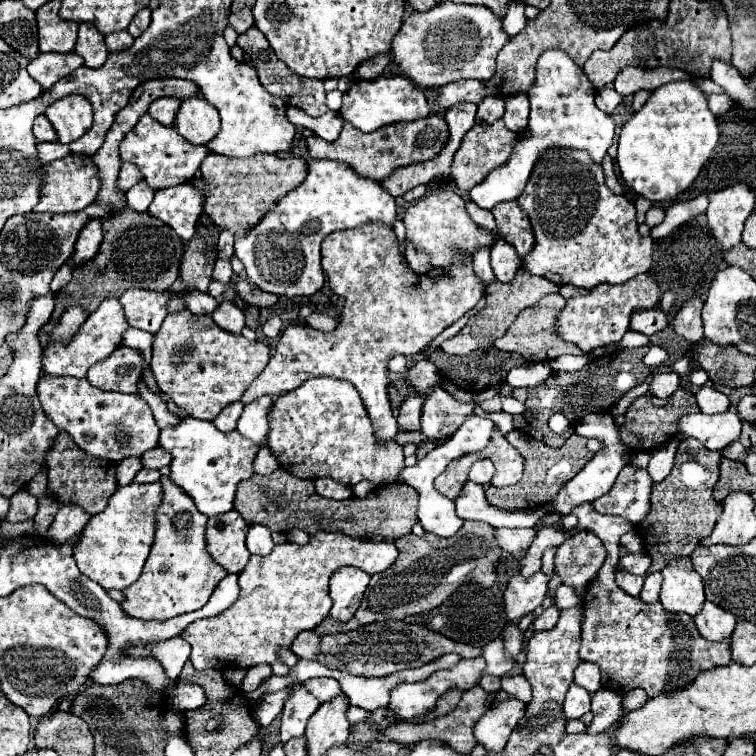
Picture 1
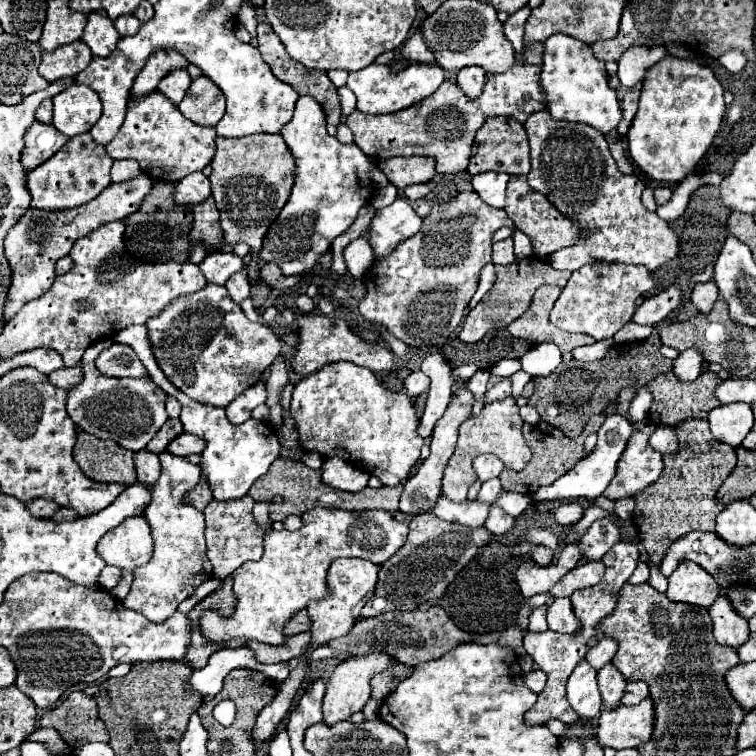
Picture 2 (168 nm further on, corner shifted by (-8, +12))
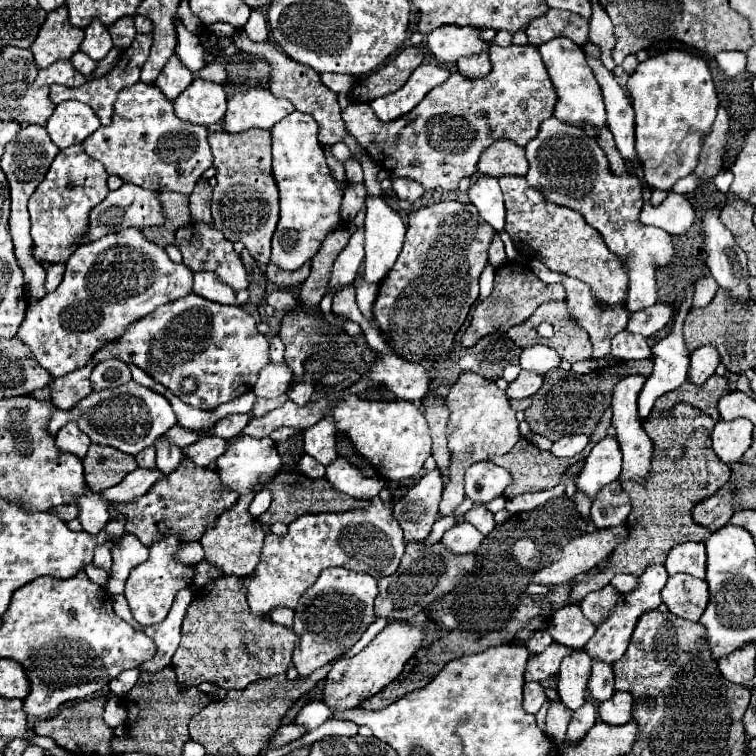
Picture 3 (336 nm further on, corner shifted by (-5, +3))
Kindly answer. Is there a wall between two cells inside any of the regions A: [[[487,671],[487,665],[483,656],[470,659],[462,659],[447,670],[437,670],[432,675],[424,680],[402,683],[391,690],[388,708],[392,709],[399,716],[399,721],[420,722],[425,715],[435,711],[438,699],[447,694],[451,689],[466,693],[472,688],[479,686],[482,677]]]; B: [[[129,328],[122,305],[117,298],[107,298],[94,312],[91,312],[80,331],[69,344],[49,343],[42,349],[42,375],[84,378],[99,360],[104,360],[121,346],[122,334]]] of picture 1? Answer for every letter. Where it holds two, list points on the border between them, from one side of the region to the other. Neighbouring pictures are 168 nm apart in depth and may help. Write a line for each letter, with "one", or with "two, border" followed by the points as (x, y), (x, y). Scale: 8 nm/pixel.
A: one
B: one

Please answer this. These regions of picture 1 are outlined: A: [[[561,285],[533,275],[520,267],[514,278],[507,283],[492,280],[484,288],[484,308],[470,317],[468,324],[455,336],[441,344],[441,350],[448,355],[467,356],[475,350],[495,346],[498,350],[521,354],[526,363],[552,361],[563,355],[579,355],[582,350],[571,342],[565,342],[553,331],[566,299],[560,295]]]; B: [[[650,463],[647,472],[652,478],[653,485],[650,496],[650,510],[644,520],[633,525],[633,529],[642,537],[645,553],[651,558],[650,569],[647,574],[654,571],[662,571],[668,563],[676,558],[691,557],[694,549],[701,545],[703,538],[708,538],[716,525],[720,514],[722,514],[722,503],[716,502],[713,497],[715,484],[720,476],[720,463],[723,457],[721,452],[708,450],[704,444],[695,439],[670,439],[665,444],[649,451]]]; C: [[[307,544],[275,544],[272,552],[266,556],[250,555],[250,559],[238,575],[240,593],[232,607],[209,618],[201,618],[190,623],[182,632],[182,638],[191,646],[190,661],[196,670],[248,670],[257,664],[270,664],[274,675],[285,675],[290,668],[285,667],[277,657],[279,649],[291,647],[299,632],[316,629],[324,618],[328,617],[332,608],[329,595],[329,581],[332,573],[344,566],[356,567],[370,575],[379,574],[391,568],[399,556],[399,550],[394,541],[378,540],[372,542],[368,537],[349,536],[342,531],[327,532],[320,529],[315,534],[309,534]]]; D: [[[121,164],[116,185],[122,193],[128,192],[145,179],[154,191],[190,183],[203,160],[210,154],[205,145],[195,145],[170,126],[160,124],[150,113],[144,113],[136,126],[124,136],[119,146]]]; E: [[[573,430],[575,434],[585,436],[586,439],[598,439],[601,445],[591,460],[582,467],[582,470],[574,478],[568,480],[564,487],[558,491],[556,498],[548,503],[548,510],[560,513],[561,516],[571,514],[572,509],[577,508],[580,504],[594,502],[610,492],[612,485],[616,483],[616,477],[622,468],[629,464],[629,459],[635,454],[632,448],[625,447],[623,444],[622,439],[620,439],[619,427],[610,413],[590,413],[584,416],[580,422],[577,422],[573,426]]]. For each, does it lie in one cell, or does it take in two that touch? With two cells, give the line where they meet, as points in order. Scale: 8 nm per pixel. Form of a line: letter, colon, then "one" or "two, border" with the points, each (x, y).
A: two, border (559, 293), (547, 293), (534, 303), (528, 305), (493, 345)
B: two, border (679, 441), (671, 469), (663, 478), (653, 483)
C: one
D: two, border (123, 162), (130, 161), (133, 163), (143, 178)
E: one

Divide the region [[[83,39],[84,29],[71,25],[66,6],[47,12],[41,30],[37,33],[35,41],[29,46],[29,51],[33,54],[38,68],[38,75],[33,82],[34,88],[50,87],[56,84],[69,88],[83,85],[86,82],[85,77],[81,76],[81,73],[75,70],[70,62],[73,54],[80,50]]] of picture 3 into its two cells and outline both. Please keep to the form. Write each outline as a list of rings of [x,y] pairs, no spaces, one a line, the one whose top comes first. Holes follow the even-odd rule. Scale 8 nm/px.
[[[66,6],[47,12],[41,30],[29,46],[38,69],[46,69],[55,61],[70,60],[80,50],[84,29],[69,22]]]
[[[70,60],[55,61],[46,69],[38,69],[38,75],[33,82],[34,88],[50,87],[52,85],[64,85],[65,87],[80,87],[86,82]]]

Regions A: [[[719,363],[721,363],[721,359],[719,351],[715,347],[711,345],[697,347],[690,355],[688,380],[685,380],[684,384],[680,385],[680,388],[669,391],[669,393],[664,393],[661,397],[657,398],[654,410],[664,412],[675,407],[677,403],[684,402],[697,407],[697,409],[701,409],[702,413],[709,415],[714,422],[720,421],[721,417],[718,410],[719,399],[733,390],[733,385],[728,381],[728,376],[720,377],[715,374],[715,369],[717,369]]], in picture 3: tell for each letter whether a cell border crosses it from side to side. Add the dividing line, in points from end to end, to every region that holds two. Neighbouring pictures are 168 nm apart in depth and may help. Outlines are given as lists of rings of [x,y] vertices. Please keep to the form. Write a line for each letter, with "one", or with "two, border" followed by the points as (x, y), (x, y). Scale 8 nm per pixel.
A: two, border (714, 374), (700, 383), (688, 380)

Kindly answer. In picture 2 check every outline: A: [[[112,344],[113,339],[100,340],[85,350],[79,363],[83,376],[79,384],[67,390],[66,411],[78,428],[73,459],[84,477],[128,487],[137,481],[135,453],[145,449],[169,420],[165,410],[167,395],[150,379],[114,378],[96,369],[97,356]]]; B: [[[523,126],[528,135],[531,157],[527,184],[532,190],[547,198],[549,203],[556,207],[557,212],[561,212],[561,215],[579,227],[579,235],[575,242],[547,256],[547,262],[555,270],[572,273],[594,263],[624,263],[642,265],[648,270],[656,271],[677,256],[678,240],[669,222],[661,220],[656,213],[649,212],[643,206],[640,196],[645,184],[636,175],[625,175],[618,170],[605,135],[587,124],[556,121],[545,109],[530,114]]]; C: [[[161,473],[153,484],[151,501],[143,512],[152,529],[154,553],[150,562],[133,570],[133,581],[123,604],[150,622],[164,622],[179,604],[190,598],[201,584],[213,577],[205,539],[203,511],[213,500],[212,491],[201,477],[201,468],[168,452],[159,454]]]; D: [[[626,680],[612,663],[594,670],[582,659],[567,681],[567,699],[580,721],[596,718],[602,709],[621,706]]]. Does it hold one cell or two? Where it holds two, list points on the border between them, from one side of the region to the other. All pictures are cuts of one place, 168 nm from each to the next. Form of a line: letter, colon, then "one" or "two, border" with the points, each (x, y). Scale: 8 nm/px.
A: two, border (78, 428), (102, 439), (113, 440), (134, 453)
B: one
C: two, border (202, 478), (184, 497), (202, 511)
D: two, border (597, 670), (596, 682), (604, 707)

